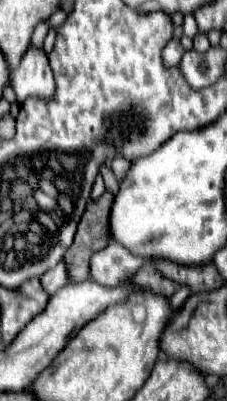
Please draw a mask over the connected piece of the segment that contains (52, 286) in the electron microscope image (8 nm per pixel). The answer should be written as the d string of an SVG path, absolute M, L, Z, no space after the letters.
M59 262L53 270L49 270L49 272L45 272L45 274L41 276L41 286L45 288L47 294L55 294L55 292L57 292L59 288L63 288L67 282L69 282L69 280L67 280L67 272L65 272L63 262Z

